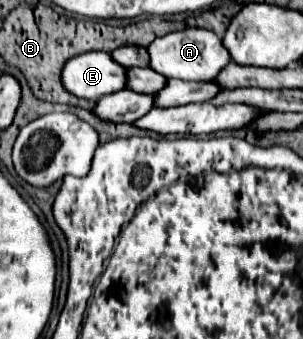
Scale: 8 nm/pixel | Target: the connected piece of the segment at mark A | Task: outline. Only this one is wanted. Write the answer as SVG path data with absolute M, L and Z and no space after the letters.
M186 27L182 31L168 33L164 37L154 39L148 45L150 67L162 73L168 79L184 79L184 81L212 81L218 73L230 63L230 53L226 53L222 39L208 29Z

